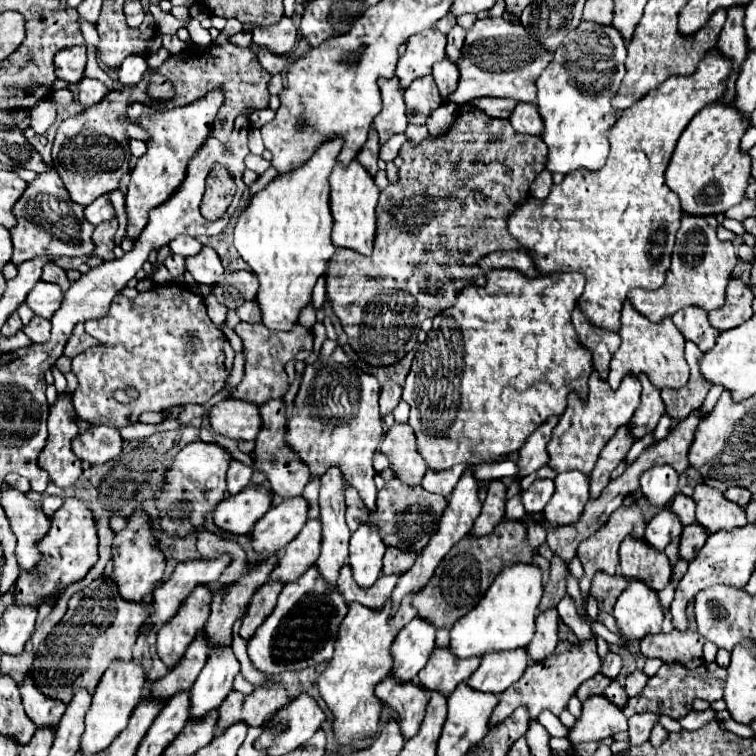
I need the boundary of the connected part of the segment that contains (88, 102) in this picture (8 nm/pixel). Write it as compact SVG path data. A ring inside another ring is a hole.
M84 77L78 83L78 99L80 99L84 109L90 109L90 107L98 105L106 95L108 95L108 89L100 81L96 81L96 79Z

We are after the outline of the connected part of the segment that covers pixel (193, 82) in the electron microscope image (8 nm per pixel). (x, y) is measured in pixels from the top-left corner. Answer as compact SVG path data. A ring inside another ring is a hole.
M232 43L228 45L220 45L220 47L198 47L198 45L188 45L188 49L170 55L166 59L166 63L156 69L158 75L164 75L172 81L176 97L174 103L182 105L182 103L190 103L196 101L198 97L204 97L206 93L210 93L216 87L224 89L224 105L220 107L216 121L214 121L214 137L218 137L220 141L226 141L234 129L234 119L238 113L246 111L246 109L264 109L268 107L268 81L270 81L270 73L260 65L258 57L244 47L236 47ZM180 89L184 89L186 97L180 97Z

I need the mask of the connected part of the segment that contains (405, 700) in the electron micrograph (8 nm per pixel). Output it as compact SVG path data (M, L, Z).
M388 673L386 679L376 685L376 695L398 713L398 723L404 737L414 737L424 719L428 691L422 689L416 679L400 681L398 677L392 677L392 673Z

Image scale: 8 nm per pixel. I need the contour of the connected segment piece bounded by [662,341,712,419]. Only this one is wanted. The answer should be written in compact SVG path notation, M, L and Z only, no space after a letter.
M686 341L686 361L690 365L690 379L680 389L662 389L666 413L672 419L688 417L694 409L698 409L704 403L706 393L712 387L712 383L700 371L700 359L702 351L692 341Z

